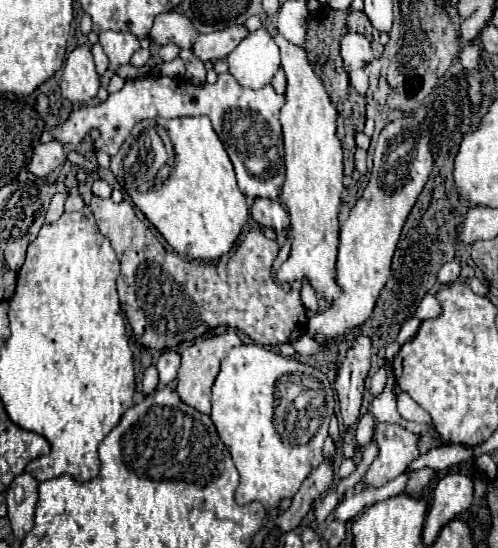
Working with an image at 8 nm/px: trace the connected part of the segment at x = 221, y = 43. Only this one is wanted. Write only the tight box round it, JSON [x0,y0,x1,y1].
[192,27,248,63]

